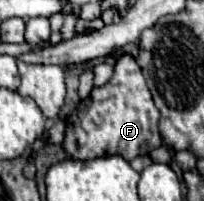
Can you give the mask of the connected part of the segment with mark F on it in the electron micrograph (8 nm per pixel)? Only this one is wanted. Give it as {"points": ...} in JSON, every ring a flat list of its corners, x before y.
{"points":[[121,54,115,62,113,78,91,90,89,98,81,100,77,108,69,112,65,118,65,140,63,148,73,160,95,160,101,156,123,156,131,162,135,156,149,154,153,148,159,148,159,110,153,104,151,92,145,84,141,68,131,54]]}

